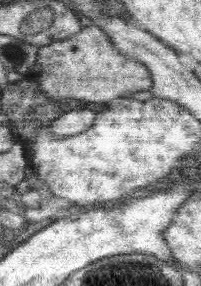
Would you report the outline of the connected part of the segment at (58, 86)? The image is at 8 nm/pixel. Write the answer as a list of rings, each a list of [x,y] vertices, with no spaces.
[[[97,23],[90,24],[66,40],[41,47],[37,62],[25,76],[35,82],[51,100],[83,100],[109,102],[136,92],[149,91],[153,86],[151,73],[144,64],[127,59],[111,43]]]

